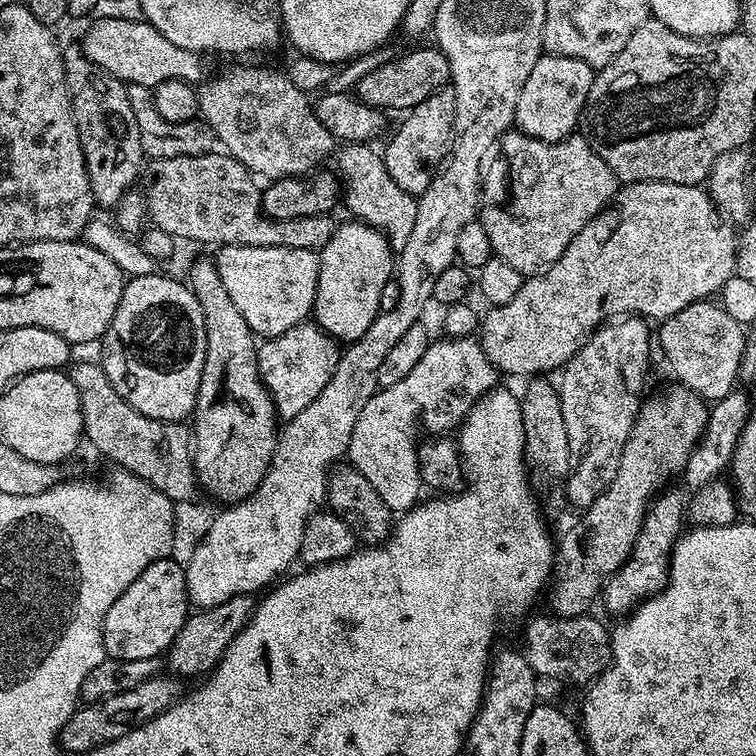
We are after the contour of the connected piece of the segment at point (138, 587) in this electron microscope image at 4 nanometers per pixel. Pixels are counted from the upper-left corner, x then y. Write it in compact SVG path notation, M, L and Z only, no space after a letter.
M169 558L146 566L146 570L142 570L142 574L138 574L135 582L126 586L126 590L118 598L118 602L114 602L114 606L110 606L104 619L102 638L104 639L105 653L111 659L137 660L138 658L163 657L174 642L178 630L182 630L184 621L190 615L190 601L186 590L184 569L179 563L176 565L174 561L175 559Z

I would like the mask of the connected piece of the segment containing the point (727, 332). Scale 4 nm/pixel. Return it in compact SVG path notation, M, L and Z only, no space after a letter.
M699 300L659 325L658 348L664 351L679 383L705 402L726 398L737 387L740 363L744 357L745 325L739 324L719 303Z

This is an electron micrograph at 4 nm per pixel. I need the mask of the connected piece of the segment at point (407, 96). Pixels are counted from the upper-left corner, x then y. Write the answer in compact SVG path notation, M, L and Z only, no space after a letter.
M435 46L416 48L413 52L404 52L393 60L385 59L374 70L356 84L354 95L357 100L369 104L372 108L387 110L389 113L407 113L409 108L418 106L418 102L426 102L430 94L445 87L450 80L450 62Z

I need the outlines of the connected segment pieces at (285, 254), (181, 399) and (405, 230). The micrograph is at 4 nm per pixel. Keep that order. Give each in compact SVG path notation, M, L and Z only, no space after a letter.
M225 244L215 253L216 269L222 274L222 282L226 282L226 291L230 293L234 306L242 310L242 318L252 328L257 337L267 338L286 334L295 324L309 319L312 303L316 297L318 286L319 255L310 250L290 250L278 246L242 246L241 244Z
M160 275L133 276L125 283L118 310L102 337L102 367L114 390L134 410L152 420L184 422L196 410L208 331L187 283Z
M348 144L345 149L335 165L342 177L342 204L360 223L377 228L393 249L406 246L406 238L410 238L414 230L414 218L418 218L417 197L404 192L402 186L390 178L390 170L386 170L383 155L377 149L375 152L368 144Z

